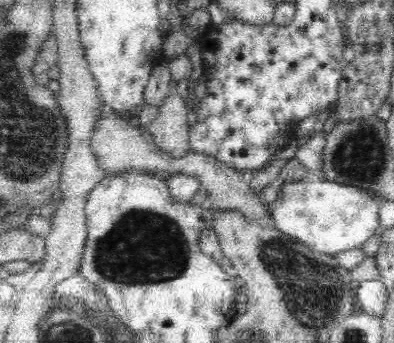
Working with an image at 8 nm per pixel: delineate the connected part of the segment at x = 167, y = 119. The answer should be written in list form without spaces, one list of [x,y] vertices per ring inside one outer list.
[[[174,92],[158,106],[156,117],[146,127],[155,146],[171,158],[182,158],[191,152],[189,108],[186,100]]]

